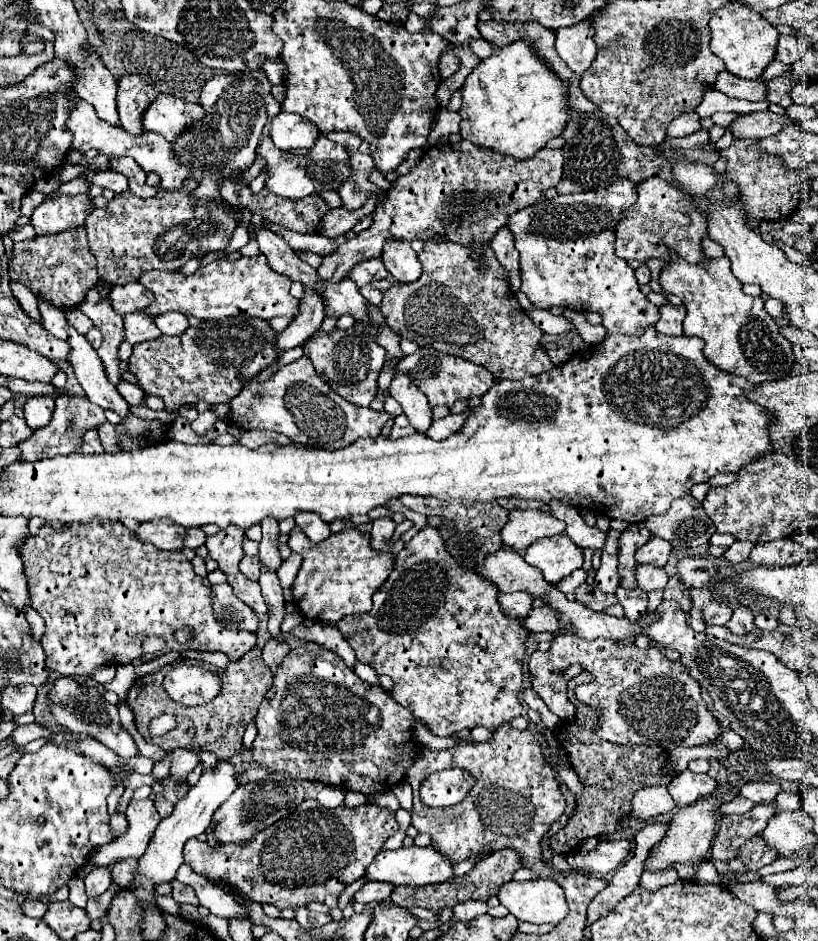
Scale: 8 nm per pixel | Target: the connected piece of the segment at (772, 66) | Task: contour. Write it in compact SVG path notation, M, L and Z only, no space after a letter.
M772 60L772 62L766 66L766 70L762 72L762 78L764 78L764 80L772 80L772 78L776 78L776 76L782 76L782 74L786 74L788 70L790 70L788 66L784 66L784 64L780 64L780 62Z

